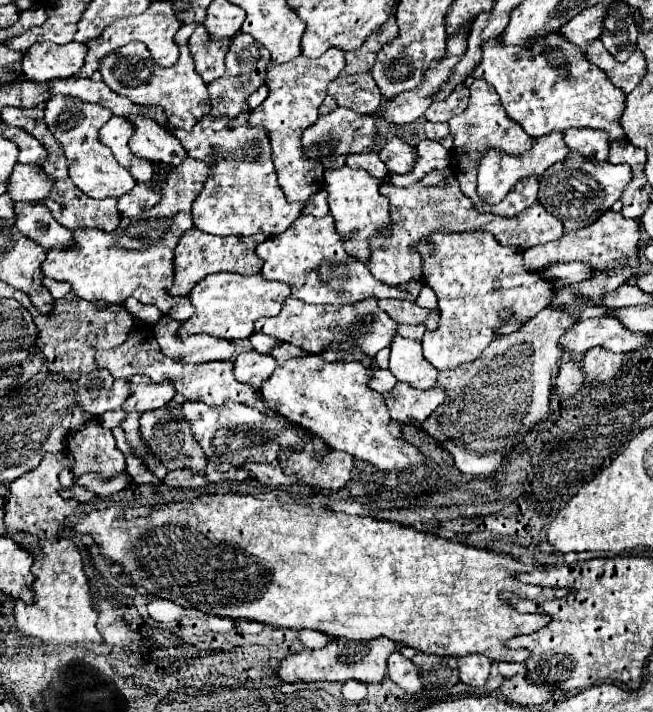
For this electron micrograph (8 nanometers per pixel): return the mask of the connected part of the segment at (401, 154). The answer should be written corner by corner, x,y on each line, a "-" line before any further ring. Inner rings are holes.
393,137
387,141
385,149
381,149
379,157
391,173
407,175
413,171
415,163
417,163
417,147
401,141
399,137

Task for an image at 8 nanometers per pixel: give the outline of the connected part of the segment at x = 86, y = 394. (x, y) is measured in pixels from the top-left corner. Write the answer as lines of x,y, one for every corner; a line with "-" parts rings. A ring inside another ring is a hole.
91,371
77,379
77,403
79,409
89,415
101,415
107,409
119,409
129,397
129,385
125,379
113,377
109,371

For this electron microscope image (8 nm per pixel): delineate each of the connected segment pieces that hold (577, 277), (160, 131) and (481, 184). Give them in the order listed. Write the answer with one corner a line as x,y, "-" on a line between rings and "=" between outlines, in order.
559,263
549,267
551,277
559,277
565,283
577,283
583,279
589,279
593,269
589,265
579,265
579,263
=
131,117
129,121
137,129
137,135
133,135
133,139
129,141
129,147
137,157
143,157
149,161
185,161
187,159
187,151
183,149
183,145
167,129
153,123
153,119
=
549,133
545,137
535,139
533,147
521,155
509,155
499,149
487,149
485,155
479,159
477,167
477,193
485,203
497,205
505,199
505,195
515,187
517,181
529,177
541,177
547,167
551,167
557,161
563,161
567,153
569,149
563,143
563,133

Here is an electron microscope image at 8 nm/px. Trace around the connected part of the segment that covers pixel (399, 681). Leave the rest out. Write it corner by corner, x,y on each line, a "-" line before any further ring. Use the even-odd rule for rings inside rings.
393,653
387,659
387,667
389,667
389,677
395,685
399,685
401,689
405,689
411,695
421,691
421,681
419,681
417,669
413,667
413,663
407,657
403,657
401,653

